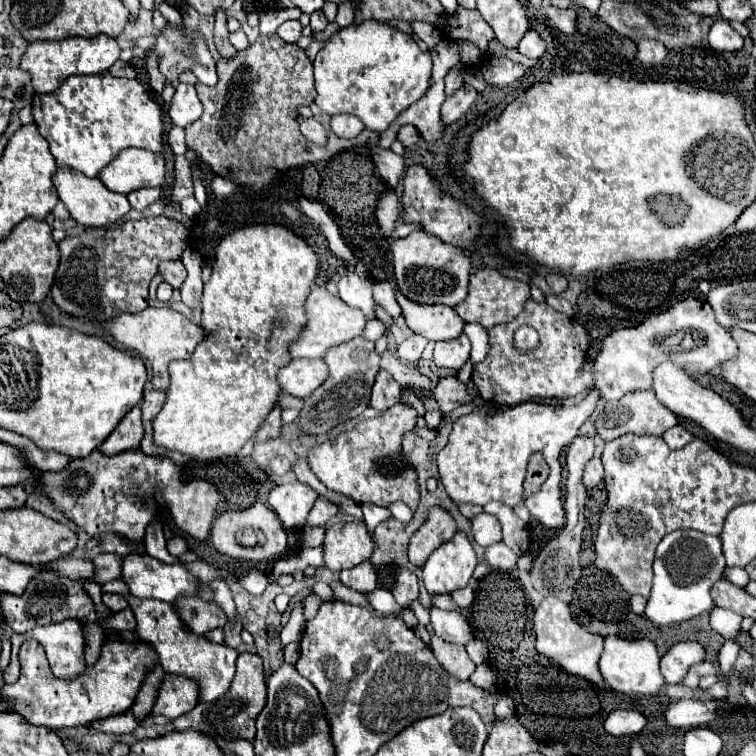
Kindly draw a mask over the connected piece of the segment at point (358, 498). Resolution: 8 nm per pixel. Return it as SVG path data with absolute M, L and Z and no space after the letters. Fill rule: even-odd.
M398 404L382 412L380 416L366 418L358 422L354 430L340 434L336 440L330 440L312 448L308 452L308 464L326 488L352 498L356 504L388 506L394 502L402 502L414 510L420 500L418 476L410 464L404 464L400 442L404 432L416 426L416 416L418 412L414 408ZM386 458L394 458L400 462L400 470L396 474L382 472L380 464Z

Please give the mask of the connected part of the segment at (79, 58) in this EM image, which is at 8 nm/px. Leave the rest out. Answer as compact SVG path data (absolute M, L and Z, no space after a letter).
M102 34L94 38L72 36L66 40L36 40L20 58L20 68L32 74L34 92L54 92L72 74L100 74L106 72L120 56L120 46L114 38Z

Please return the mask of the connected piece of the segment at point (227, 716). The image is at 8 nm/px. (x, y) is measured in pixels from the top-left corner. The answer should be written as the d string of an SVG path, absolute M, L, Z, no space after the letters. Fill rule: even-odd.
M244 652L244 654L238 656L236 676L232 680L232 686L230 686L228 694L230 696L220 698L216 704L198 702L198 706L192 712L188 712L188 714L174 720L174 728L176 730L194 728L194 730L204 732L204 734L220 734L220 736L228 736L226 732L232 732L232 734L236 734L236 736L240 736L244 740L252 740L254 738L254 718L266 706L264 666L262 666L262 658L258 654Z

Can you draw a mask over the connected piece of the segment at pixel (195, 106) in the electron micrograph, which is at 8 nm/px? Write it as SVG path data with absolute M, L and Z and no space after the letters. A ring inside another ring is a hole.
M178 84L176 86L176 94L170 102L168 108L168 116L172 118L172 124L184 128L188 124L192 124L194 120L198 120L202 116L202 104L196 96L196 88L192 84Z

